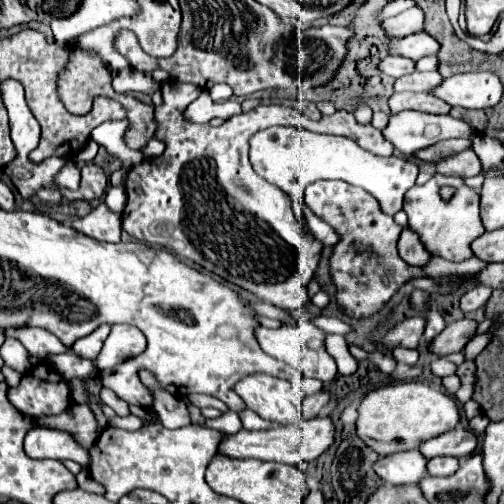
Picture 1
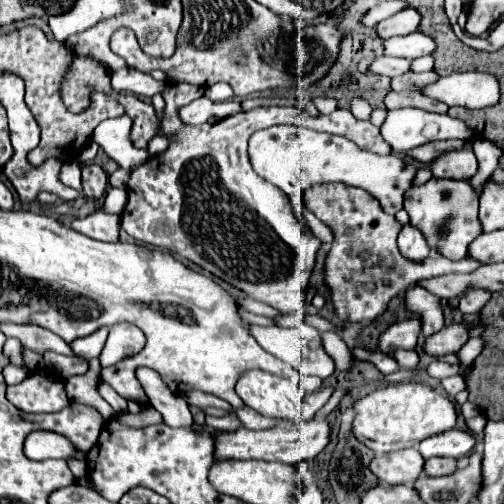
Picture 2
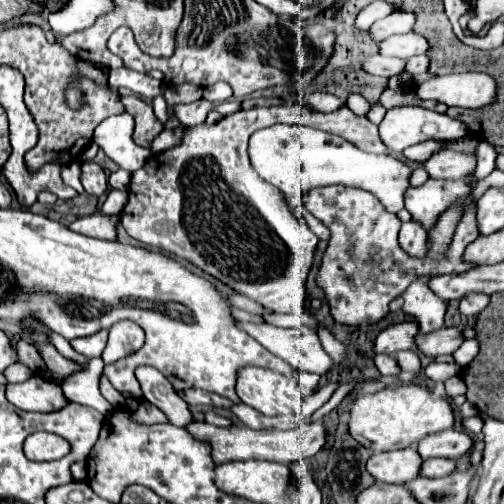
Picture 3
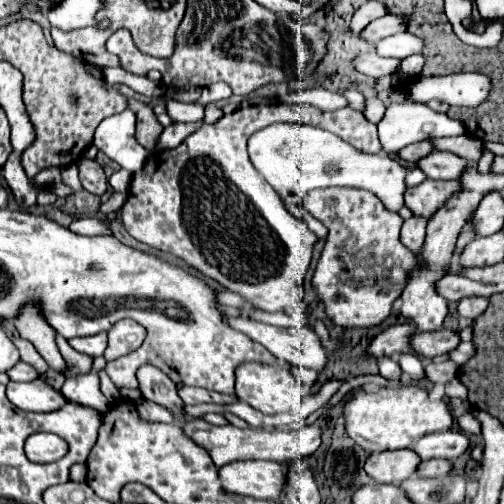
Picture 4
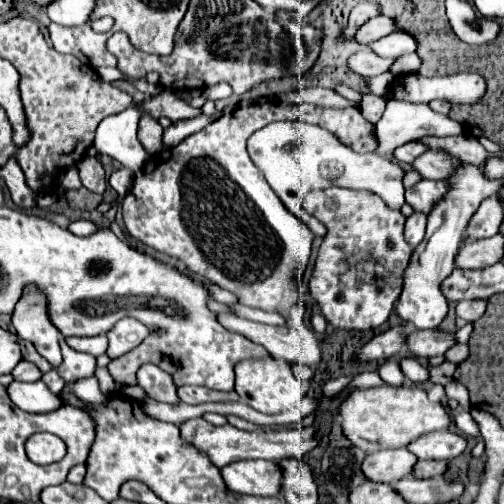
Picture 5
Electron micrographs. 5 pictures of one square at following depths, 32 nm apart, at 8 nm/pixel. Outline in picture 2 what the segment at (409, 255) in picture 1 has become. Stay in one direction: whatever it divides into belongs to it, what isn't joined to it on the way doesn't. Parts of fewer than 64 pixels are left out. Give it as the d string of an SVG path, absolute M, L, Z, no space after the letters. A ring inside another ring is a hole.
M412 224L402 226L400 236L398 236L398 248L410 260L424 260L430 252L424 240L424 234L420 232L420 228L412 228Z

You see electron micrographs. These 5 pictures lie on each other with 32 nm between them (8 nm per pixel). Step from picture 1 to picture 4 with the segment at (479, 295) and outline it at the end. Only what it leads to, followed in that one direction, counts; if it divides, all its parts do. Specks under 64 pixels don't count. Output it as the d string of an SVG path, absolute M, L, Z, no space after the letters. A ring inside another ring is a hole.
M464 298L458 302L458 316L476 320L488 306L488 298Z

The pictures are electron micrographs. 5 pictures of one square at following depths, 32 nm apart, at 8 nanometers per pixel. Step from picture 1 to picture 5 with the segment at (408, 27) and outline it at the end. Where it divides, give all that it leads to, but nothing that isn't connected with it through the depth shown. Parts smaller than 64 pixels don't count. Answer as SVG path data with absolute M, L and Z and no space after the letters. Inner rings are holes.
M374 16L368 22L364 22L362 26L358 26L358 30L354 34L354 40L358 44L368 44L368 42L374 42L374 40L386 36L386 34L392 34L392 32L396 32L392 18Z

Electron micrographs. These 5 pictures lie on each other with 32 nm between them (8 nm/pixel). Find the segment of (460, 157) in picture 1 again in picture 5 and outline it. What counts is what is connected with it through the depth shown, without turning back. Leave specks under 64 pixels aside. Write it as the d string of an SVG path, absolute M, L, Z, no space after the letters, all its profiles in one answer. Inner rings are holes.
M428 150L412 162L412 168L416 172L420 172L422 178L444 180L454 170L454 166L458 166L458 162L460 160L454 156L448 156L444 152L436 152L436 150Z

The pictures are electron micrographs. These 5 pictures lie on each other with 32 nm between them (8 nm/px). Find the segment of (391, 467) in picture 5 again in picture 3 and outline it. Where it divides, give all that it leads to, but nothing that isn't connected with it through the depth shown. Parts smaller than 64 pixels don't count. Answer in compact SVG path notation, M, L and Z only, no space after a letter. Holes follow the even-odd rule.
M404 448L396 452L380 452L374 454L366 468L374 476L376 482L386 484L406 484L414 476L418 476L422 458L416 448Z

